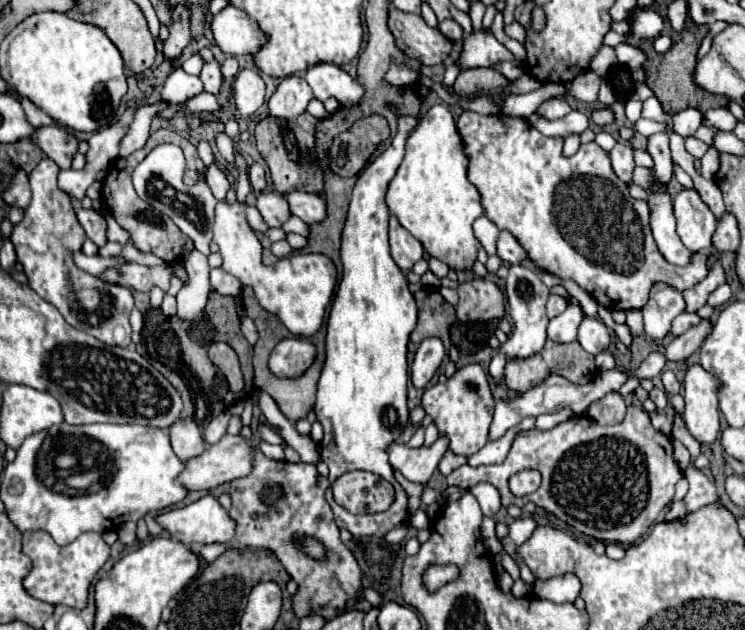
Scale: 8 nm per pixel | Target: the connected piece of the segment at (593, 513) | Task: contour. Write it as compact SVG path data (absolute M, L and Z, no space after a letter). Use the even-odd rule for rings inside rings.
M629 406L625 420L615 426L599 426L591 418L575 416L567 422L557 424L551 430L537 430L537 428L523 430L517 434L507 458L501 464L477 466L477 468L463 464L447 476L447 484L461 486L461 488L473 488L479 482L489 482L501 492L503 506L517 504L519 508L523 508L527 502L535 502L537 506L555 514L559 520L567 522L575 530L579 530L595 540L633 544L635 540L641 540L647 534L647 530L651 528L655 518L673 500L675 484L679 478L681 478L681 470L679 470L677 462L673 460L673 446L671 446L669 438L651 426L649 414L641 406ZM525 468L537 470L541 474L541 486L533 494L517 498L509 490L509 478Z

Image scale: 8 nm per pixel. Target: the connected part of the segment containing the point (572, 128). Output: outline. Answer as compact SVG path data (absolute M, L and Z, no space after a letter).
M577 110L569 112L567 116L563 116L559 120L545 120L545 118L537 116L537 114L533 114L529 118L529 122L543 136L553 136L553 138L567 138L569 134L581 134L589 124L587 116L583 112L577 112Z

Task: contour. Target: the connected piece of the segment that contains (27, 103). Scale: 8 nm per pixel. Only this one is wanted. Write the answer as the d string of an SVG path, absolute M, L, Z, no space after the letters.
M21 100L21 106L23 106L23 110L25 110L25 114L27 114L27 122L31 122L31 126L51 126L51 124L55 124L45 112L41 112L31 100Z

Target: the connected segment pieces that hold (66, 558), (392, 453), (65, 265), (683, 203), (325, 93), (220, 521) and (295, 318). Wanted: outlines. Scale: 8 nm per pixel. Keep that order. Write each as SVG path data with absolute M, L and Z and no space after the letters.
M25 532L23 552L33 560L33 568L29 576L23 580L25 590L33 598L49 602L53 606L65 604L69 608L81 610L87 606L87 592L91 580L109 558L109 544L105 544L103 538L95 532L85 532L67 546L57 546L47 532Z
M439 436L431 446L409 448L405 444L393 444L389 448L389 462L397 468L407 480L427 484L431 474L437 470L439 460L449 450L449 442L445 436Z
M49 158L41 160L31 172L31 204L25 210L25 218L13 226L11 242L17 252L17 260L23 264L29 286L47 302L51 302L77 330L85 330L103 344L129 346L131 326L129 314L133 310L133 294L129 288L107 284L91 274L85 274L75 266L71 254L81 250L85 240L71 208L71 198L57 188L57 164Z
M681 190L673 198L673 214L681 242L693 252L707 252L717 220L695 190Z
M317 64L307 70L305 80L311 86L317 100L325 102L327 98L333 96L345 108L357 106L365 94L363 84L351 78L337 64Z
M203 496L197 502L191 502L183 508L173 508L167 510L159 516L155 516L157 524L171 534L171 538L189 544L189 546L203 546L203 544L213 544L213 542L231 542L235 534L235 522L227 516L227 512L221 508L217 498L213 496Z
M221 200L217 204L213 242L217 242L219 254L223 256L221 268L233 274L241 282L241 286L251 286L263 310L275 314L291 334L309 338L321 328L325 310L337 286L337 270L327 256L294 252L291 256L281 258L281 262L273 266L265 266L261 262L261 242L257 240L245 218L245 204L237 200L233 204L227 204L227 200Z

